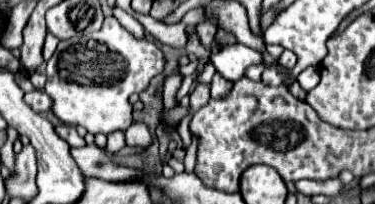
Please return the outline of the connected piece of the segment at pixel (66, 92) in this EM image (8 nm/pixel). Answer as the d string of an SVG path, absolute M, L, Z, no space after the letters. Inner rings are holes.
M105 17L105 23L99 31L93 35L81 35L73 37L69 41L61 41L57 45L55 55L47 61L47 85L45 93L53 99L53 113L67 125L81 125L89 133L113 133L113 131L125 131L133 123L133 107L129 103L131 93L141 93L149 81L163 73L165 69L165 55L161 49L153 43L143 39L133 37L127 29L119 25L115 17Z

